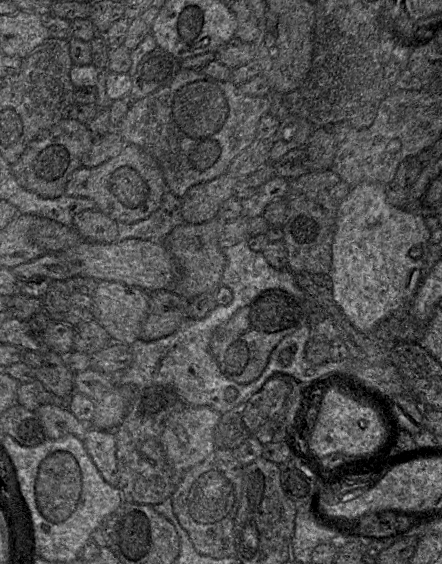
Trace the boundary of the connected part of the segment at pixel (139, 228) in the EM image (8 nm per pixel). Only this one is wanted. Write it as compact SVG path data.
M167 190L160 207L147 218L134 223L116 222L117 241L142 239L162 243L176 226L184 222L180 198Z

